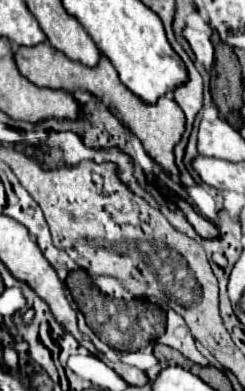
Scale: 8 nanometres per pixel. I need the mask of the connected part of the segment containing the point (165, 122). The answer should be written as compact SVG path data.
M44 42L42 46L22 46L16 50L16 64L20 68L20 72L34 82L36 86L42 88L52 88L52 90L64 90L64 92L90 92L94 94L98 100L104 102L104 106L120 120L124 122L130 132L142 142L144 150L148 152L148 156L170 176L180 176L180 170L174 162L174 146L180 142L182 134L184 134L184 112L180 110L180 106L172 100L172 98L162 98L162 102L158 102L158 106L146 106L144 102L138 102L138 98L134 98L134 94L120 82L116 68L110 64L108 58L102 56L102 62L96 68L88 68L82 66L80 62L68 60L66 54L62 54L60 50L52 48L48 42Z

